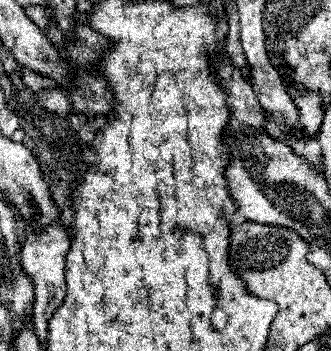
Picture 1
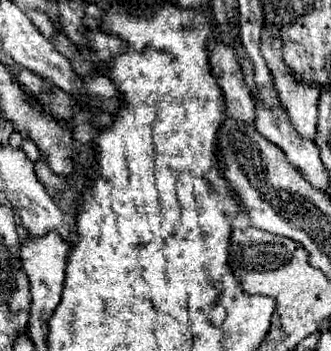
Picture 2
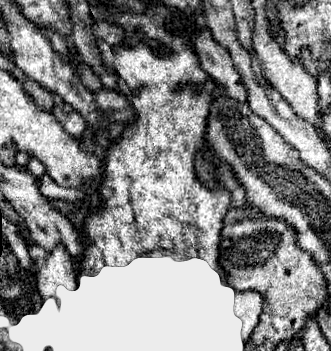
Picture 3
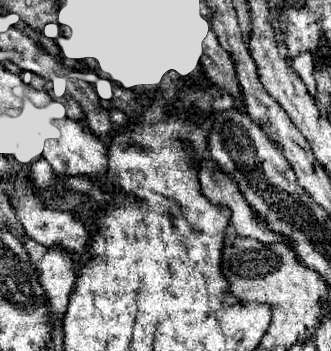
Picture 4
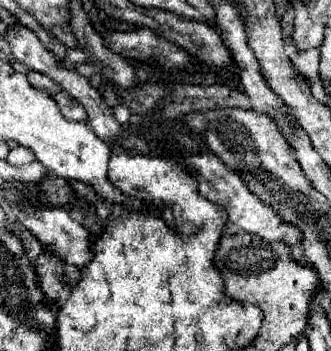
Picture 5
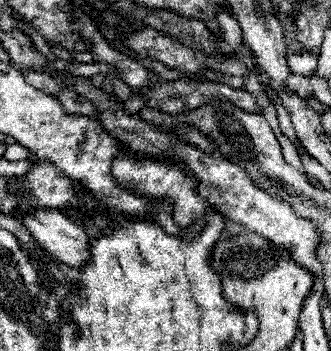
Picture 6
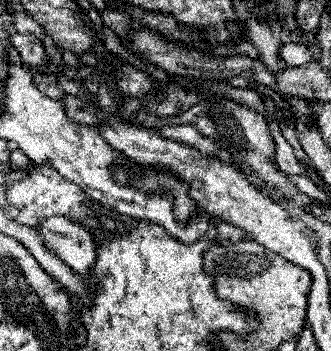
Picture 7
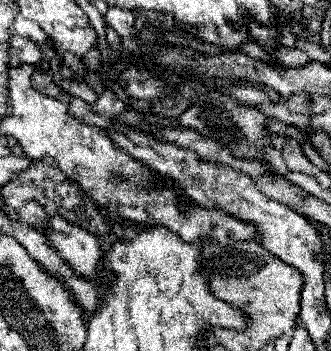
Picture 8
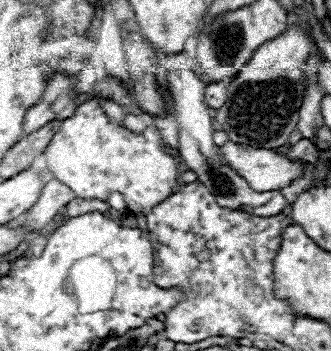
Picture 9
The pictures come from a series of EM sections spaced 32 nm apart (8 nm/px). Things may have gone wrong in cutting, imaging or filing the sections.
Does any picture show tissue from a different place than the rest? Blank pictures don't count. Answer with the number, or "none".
9

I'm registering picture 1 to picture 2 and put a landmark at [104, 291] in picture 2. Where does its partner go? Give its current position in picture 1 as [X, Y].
[102, 294]

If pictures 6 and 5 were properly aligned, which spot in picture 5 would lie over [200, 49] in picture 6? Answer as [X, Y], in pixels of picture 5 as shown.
[201, 52]

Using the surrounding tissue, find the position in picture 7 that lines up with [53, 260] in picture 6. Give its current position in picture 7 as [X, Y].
[60, 264]

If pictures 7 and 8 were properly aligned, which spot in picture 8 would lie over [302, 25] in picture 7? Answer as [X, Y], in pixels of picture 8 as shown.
[304, 30]

